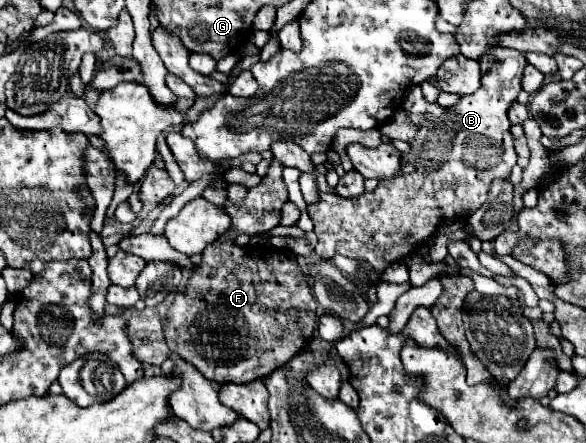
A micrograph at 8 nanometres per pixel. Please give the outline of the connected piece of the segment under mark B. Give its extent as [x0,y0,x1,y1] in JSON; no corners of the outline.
[308,47,526,273]

